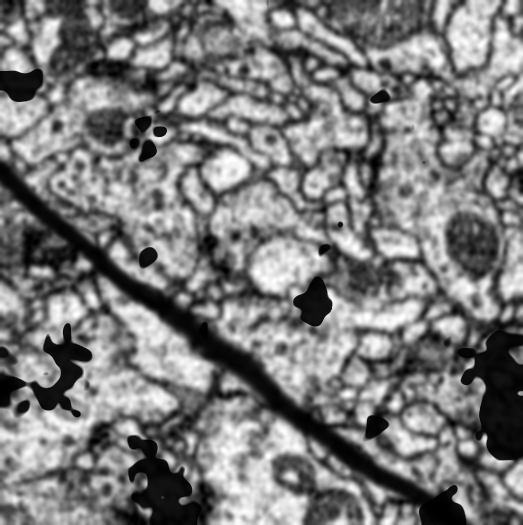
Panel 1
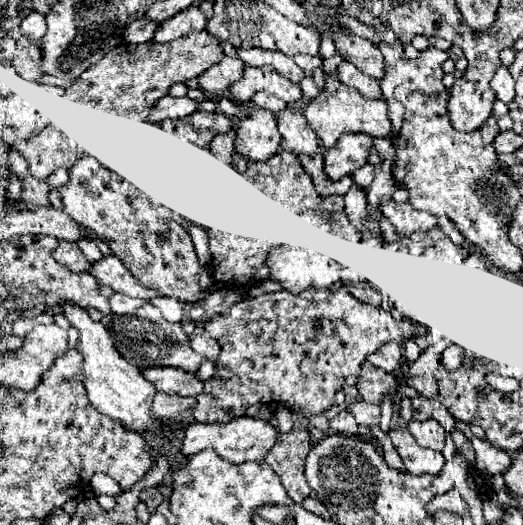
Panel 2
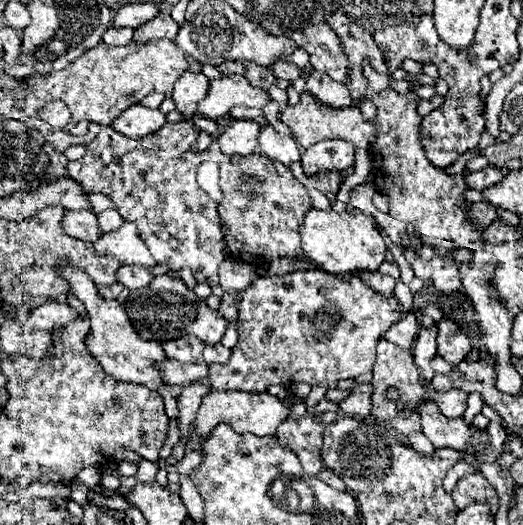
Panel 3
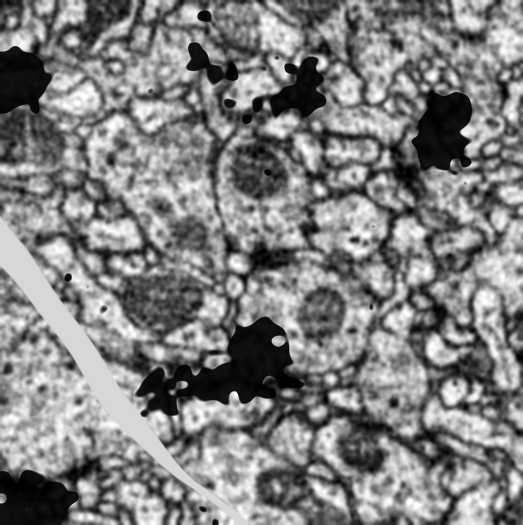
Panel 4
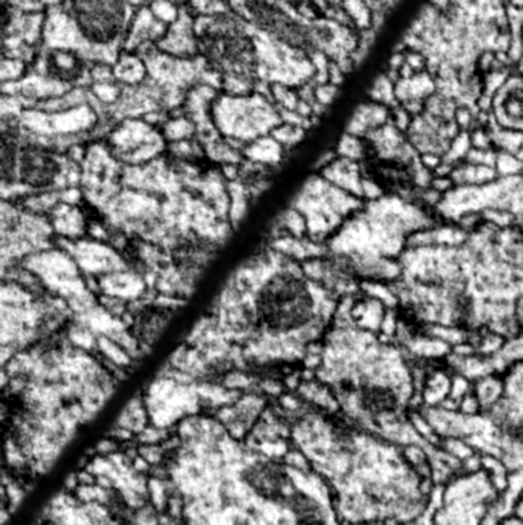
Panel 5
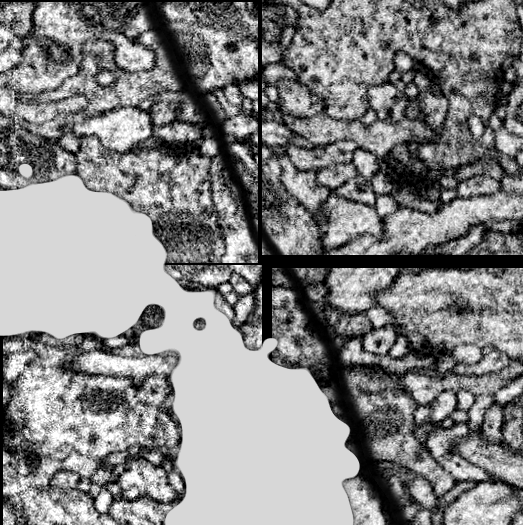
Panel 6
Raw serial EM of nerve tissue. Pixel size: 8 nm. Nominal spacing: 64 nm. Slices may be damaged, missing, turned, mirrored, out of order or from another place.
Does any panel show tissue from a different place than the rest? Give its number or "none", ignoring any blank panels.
none

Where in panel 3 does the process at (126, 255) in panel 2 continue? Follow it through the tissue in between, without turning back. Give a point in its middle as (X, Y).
(157, 187)

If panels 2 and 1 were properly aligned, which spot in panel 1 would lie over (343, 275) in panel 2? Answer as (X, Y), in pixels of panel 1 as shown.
(332, 273)

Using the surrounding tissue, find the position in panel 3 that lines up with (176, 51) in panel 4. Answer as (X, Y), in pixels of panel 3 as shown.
(146, 63)

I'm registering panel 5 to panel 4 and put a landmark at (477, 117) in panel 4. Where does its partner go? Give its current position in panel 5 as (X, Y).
(448, 109)

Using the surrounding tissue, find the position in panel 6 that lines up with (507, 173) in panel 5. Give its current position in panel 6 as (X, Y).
(516, 180)

